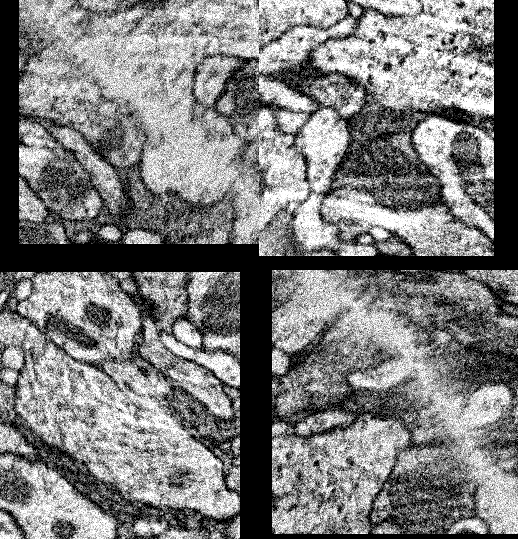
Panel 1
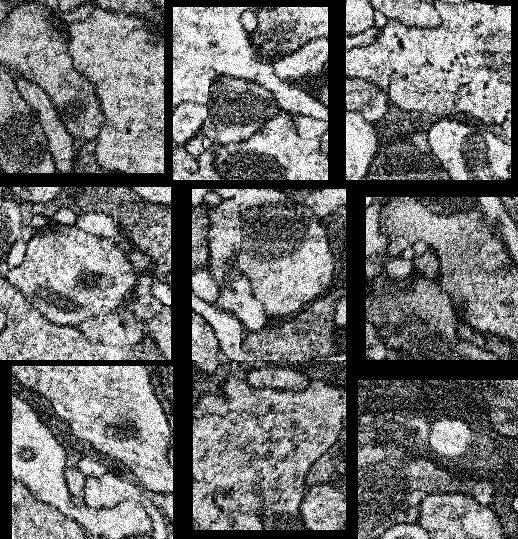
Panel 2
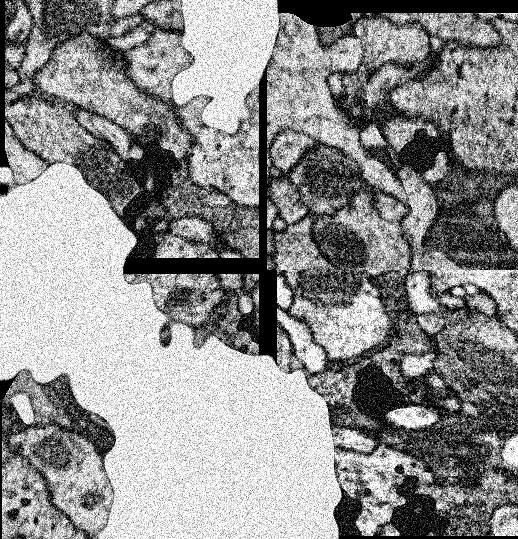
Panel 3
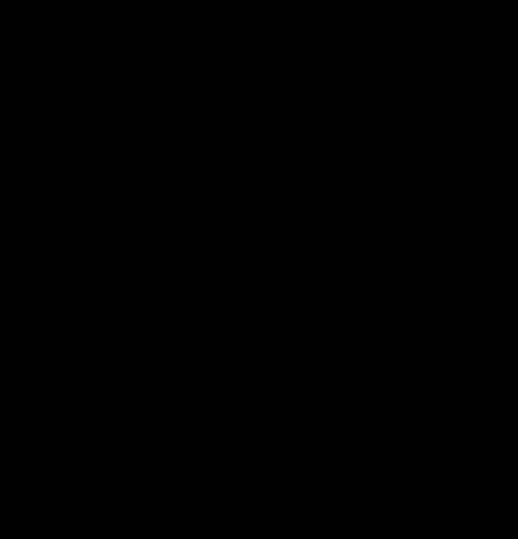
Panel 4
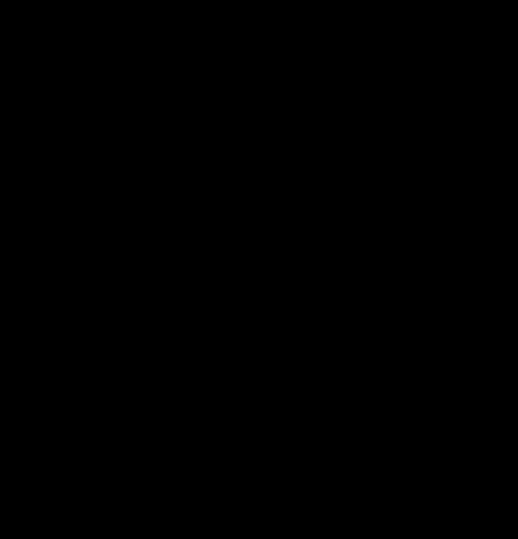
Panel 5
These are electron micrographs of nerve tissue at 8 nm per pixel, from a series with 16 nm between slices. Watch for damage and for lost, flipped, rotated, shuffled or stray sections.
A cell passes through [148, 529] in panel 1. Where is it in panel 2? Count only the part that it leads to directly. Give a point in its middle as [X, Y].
[89, 468]

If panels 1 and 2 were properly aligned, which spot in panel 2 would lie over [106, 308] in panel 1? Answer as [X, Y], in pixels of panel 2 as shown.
[99, 272]

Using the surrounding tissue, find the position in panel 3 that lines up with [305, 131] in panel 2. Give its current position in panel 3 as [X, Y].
[386, 211]

